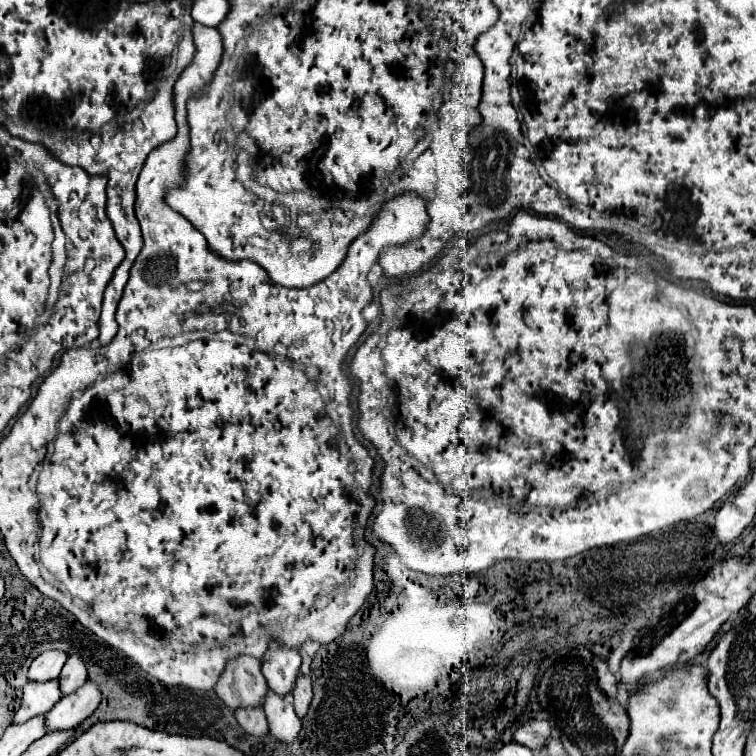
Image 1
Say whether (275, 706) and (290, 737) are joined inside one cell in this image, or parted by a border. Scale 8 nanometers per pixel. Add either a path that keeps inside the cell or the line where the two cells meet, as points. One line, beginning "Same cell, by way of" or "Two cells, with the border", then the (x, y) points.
Same cell, by way of (285, 721)

